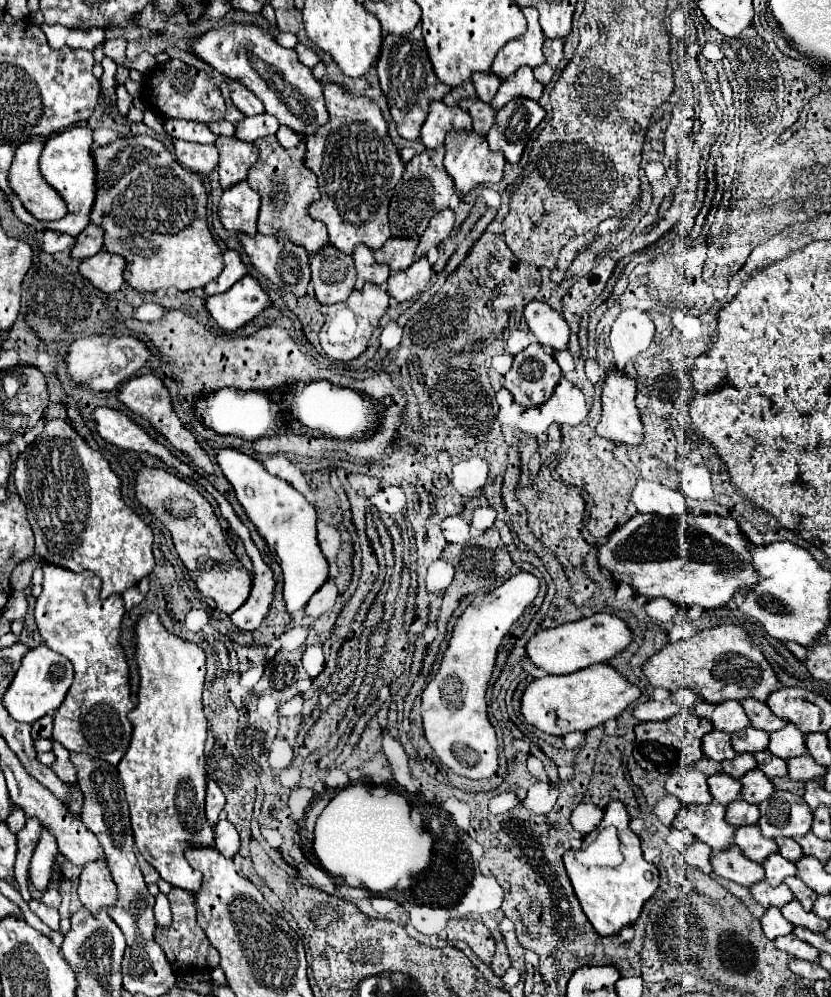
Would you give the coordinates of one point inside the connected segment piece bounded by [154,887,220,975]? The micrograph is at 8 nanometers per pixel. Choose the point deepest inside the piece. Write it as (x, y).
(187, 949)

